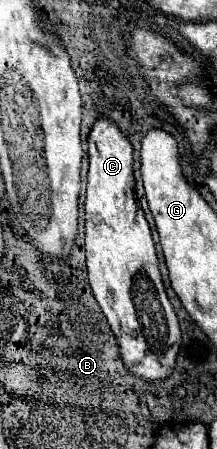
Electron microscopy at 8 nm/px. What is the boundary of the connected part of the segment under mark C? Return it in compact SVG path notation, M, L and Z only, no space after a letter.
M99 118L89 134L85 254L89 286L117 338L121 362L145 382L167 380L181 348L179 320L161 282L149 224L135 200L133 148L123 132L105 118Z

